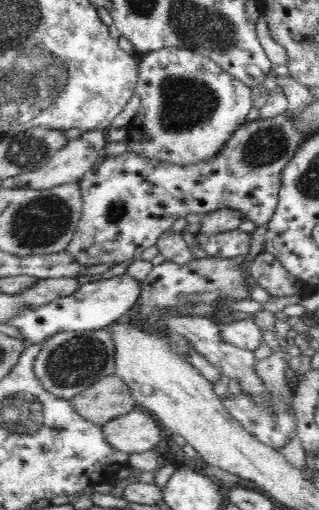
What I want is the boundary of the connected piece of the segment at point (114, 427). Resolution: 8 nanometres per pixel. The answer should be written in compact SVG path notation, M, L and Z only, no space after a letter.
M139 409L108 421L102 432L110 446L124 453L150 451L167 435L155 417Z

